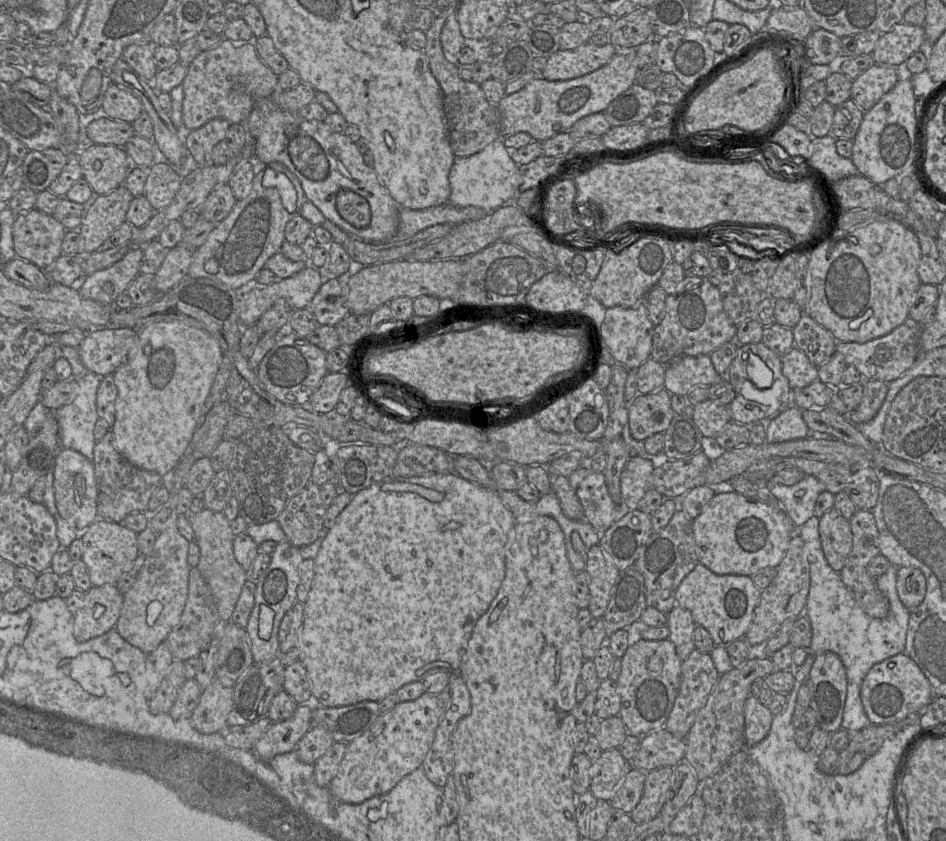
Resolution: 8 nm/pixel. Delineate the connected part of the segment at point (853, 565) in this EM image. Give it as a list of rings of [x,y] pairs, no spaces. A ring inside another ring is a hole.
[[[857,509],[849,522],[852,531],[852,549],[844,567],[839,572],[840,577],[861,609],[872,618],[882,619],[889,613],[889,601],[878,589],[876,577],[870,576],[867,571],[870,561],[880,554],[879,532],[874,515],[870,510]]]

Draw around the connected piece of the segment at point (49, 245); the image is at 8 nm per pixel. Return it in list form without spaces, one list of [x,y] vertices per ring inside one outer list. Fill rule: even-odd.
[[[36,208],[16,216],[13,242],[16,257],[49,270],[62,255],[66,228],[53,215]]]

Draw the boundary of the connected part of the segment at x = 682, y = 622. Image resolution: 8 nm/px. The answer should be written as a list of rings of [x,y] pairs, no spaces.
[[[677,604],[667,616],[668,639],[675,645],[676,653],[683,661],[695,649],[693,633],[697,625],[690,611]]]

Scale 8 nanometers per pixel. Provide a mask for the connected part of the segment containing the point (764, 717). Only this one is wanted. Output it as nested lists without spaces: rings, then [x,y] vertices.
[[[750,695],[745,703],[745,744],[753,746],[769,733],[774,715],[757,697]]]

